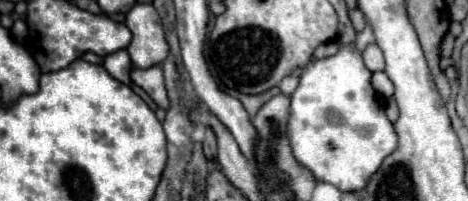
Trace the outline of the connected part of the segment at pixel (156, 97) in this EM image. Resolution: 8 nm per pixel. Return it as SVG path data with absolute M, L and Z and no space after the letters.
M152 66L148 70L140 70L134 68L132 70L132 82L138 84L140 88L146 90L146 94L162 108L168 110L168 94L166 94L166 86L164 86L164 74L160 66Z

